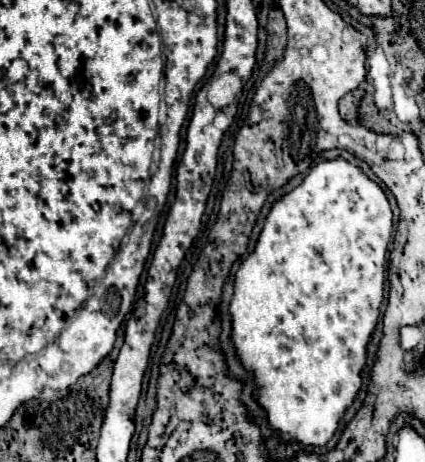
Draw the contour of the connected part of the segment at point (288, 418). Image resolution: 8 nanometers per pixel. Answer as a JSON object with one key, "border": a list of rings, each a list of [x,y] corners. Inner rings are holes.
{"border":[[[330,160],[330,162],[320,162],[318,166],[312,168],[312,172],[304,178],[304,182],[294,188],[290,194],[284,198],[276,200],[264,230],[256,242],[254,254],[250,254],[240,270],[236,272],[236,282],[234,282],[234,300],[230,304],[230,314],[232,314],[232,340],[238,350],[238,358],[244,362],[246,368],[254,372],[254,380],[258,384],[258,396],[262,406],[268,412],[270,426],[276,428],[286,442],[298,440],[306,446],[324,446],[332,434],[336,432],[338,420],[344,414],[346,406],[352,404],[356,392],[360,390],[360,370],[364,368],[366,362],[366,344],[370,340],[370,334],[376,326],[378,314],[380,314],[380,304],[384,296],[384,264],[386,264],[386,248],[390,242],[392,234],[392,210],[388,206],[386,194],[378,184],[374,184],[370,178],[362,174],[360,168],[354,168],[346,160]]]}

